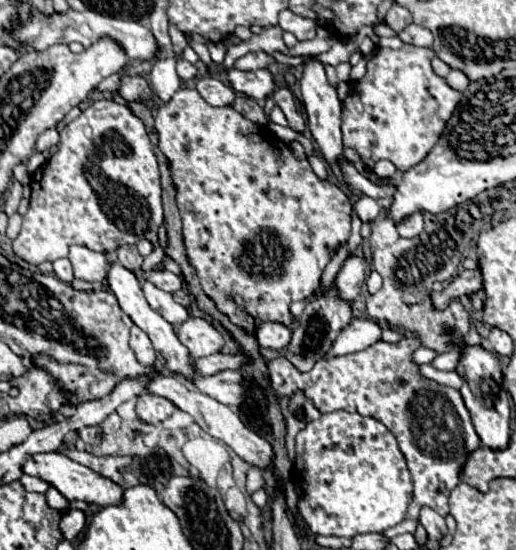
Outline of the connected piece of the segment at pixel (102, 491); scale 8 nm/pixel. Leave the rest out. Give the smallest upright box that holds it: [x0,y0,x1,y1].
[24,451,124,507]

